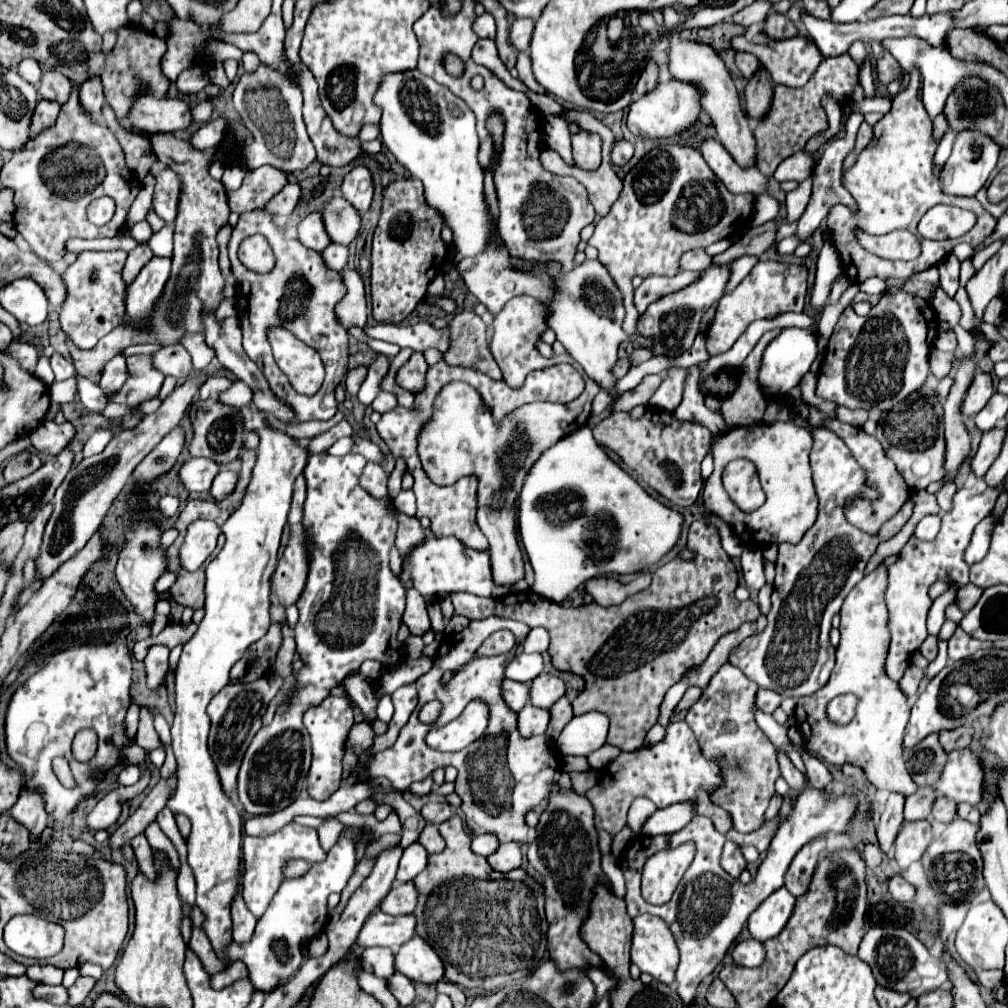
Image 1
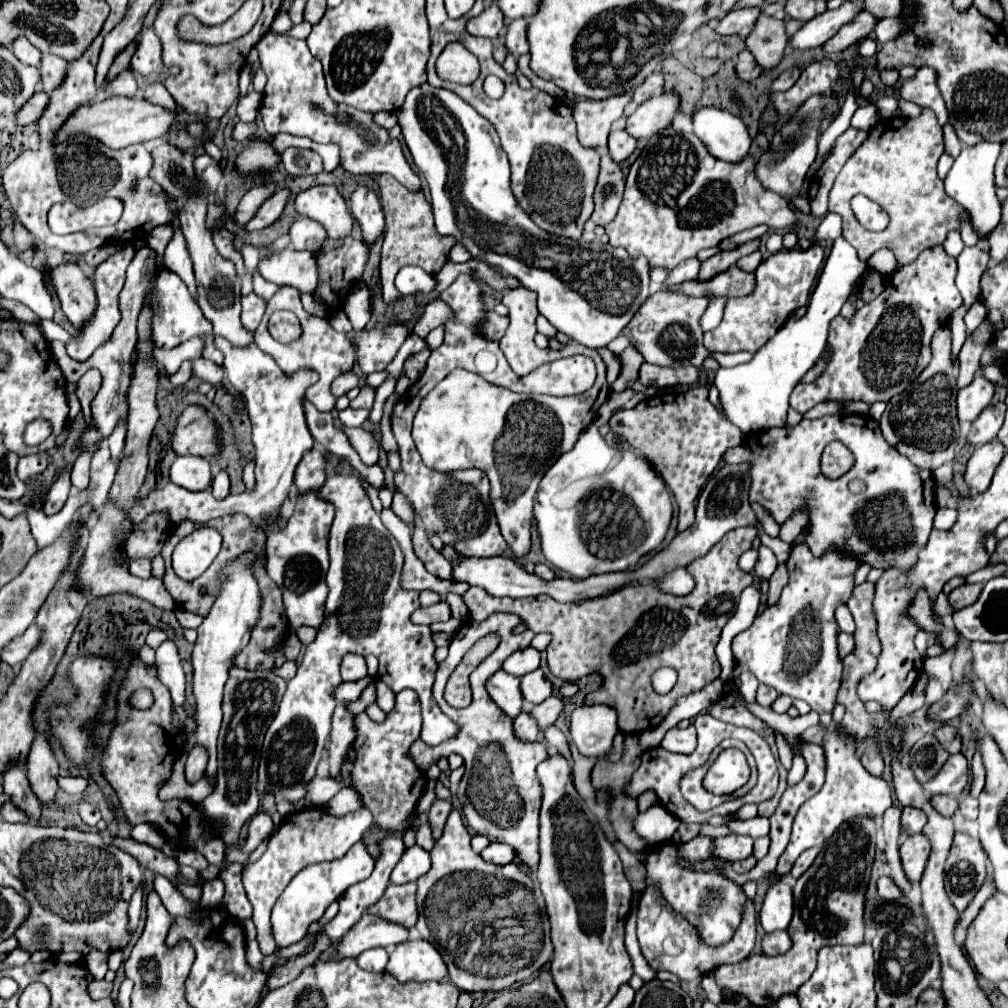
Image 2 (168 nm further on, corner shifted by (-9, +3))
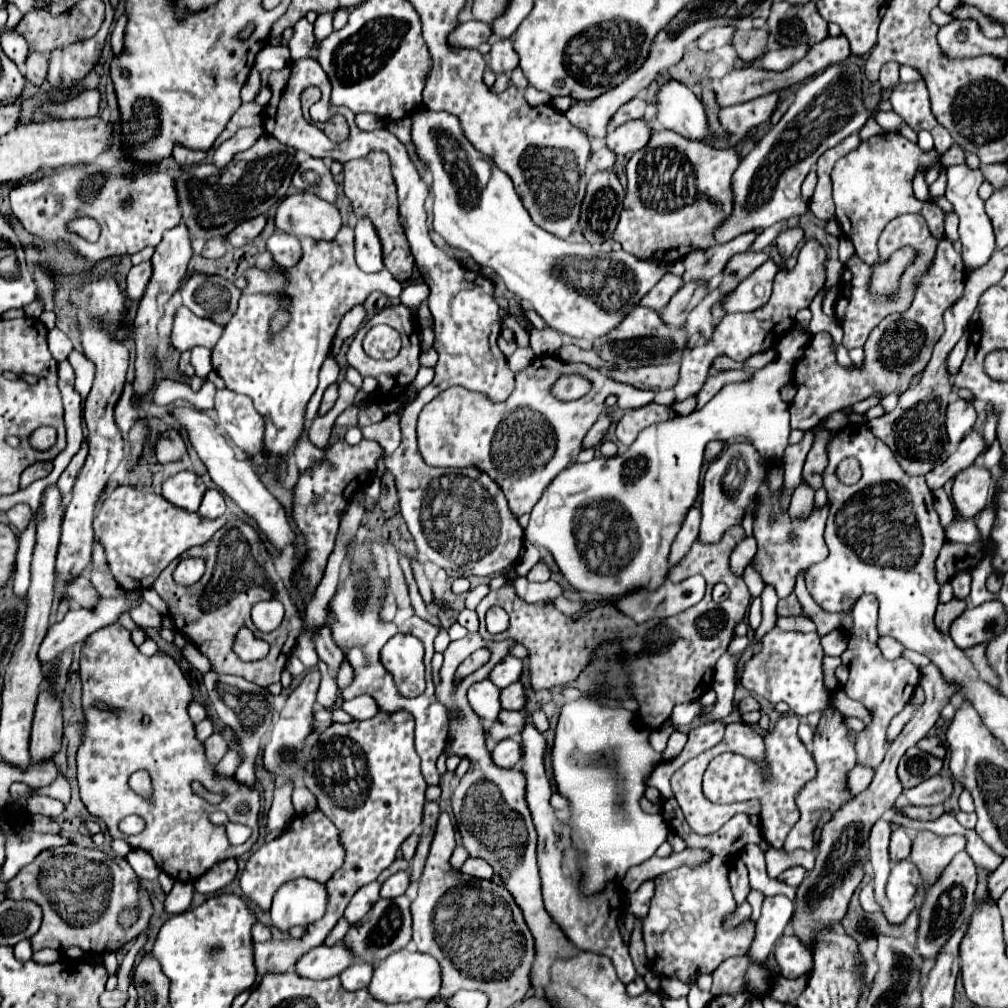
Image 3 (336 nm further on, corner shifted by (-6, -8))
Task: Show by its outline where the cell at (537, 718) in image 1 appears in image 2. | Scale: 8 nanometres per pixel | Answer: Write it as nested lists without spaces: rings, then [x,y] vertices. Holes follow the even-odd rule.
[[[522,712],[522,714],[518,714],[514,718],[514,726],[512,728],[514,728],[516,738],[520,738],[524,742],[534,742],[538,738],[538,732],[540,732],[536,720],[526,712]]]

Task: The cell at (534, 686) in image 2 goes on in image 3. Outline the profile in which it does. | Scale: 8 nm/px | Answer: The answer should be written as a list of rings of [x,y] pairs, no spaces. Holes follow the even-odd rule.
[[[521,681],[509,685],[501,691],[503,709],[523,709],[525,703],[527,703],[527,695],[525,695],[525,687]]]

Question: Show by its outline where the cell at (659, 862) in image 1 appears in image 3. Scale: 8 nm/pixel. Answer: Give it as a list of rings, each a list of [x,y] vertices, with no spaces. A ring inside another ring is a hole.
[[[721,721],[713,723],[703,723],[695,729],[689,731],[689,741],[685,749],[681,751],[679,757],[661,761],[653,773],[647,779],[647,785],[655,787],[661,793],[661,807],[663,807],[663,819],[669,823],[669,827],[683,837],[687,847],[705,847],[713,851],[713,859],[697,869],[681,867],[677,871],[663,873],[655,879],[655,895],[651,899],[651,907],[647,917],[643,919],[643,943],[645,943],[645,953],[649,959],[651,971],[655,971],[661,977],[667,979],[679,979],[687,985],[693,985],[695,979],[701,975],[709,975],[717,969],[721,961],[727,957],[737,957],[749,953],[749,945],[753,943],[755,937],[755,921],[745,919],[733,929],[725,927],[725,917],[733,915],[737,909],[737,903],[731,895],[727,873],[729,873],[729,863],[741,853],[741,849],[749,843],[761,843],[761,831],[749,821],[749,815],[739,813],[731,817],[719,831],[709,833],[709,835],[699,835],[693,833],[675,803],[675,797],[669,787],[669,775],[673,775],[681,765],[685,765],[689,759],[697,757],[699,753],[715,747],[721,743],[725,733],[725,725]]]

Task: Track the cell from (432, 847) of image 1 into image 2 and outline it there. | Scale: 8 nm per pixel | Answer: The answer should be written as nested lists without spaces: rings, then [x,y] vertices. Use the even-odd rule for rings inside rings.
[[[422,824],[422,826],[416,830],[416,844],[422,846],[424,850],[432,850],[434,840],[432,840],[432,832],[430,832],[430,826],[428,826],[428,824]]]

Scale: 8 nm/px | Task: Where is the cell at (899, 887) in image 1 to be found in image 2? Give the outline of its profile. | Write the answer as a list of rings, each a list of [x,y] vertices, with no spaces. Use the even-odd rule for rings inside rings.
[[[880,876],[878,878],[876,890],[878,890],[878,896],[884,898],[884,900],[896,900],[896,898],[900,898],[900,890],[896,888],[896,884],[888,876]]]

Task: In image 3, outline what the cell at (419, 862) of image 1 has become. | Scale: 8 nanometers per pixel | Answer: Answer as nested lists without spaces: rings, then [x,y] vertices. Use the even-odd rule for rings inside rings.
[[[399,871],[395,875],[391,875],[383,887],[381,887],[381,897],[399,897],[407,891],[407,887],[411,885],[411,873],[407,871]]]

